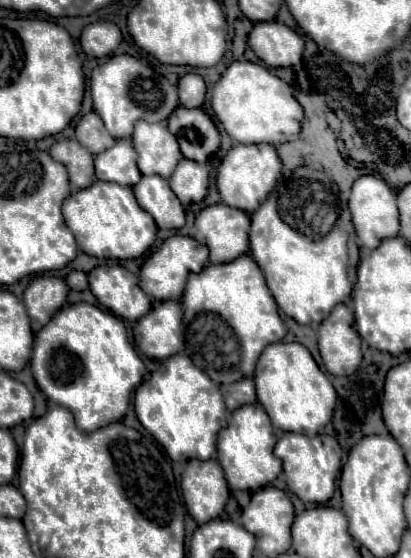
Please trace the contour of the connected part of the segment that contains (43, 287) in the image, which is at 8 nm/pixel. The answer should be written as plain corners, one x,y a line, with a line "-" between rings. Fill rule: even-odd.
55,276
35,278
29,284
29,288
23,294
23,302
35,332
41,330
63,308
67,300
67,292
69,286
65,284
65,280

